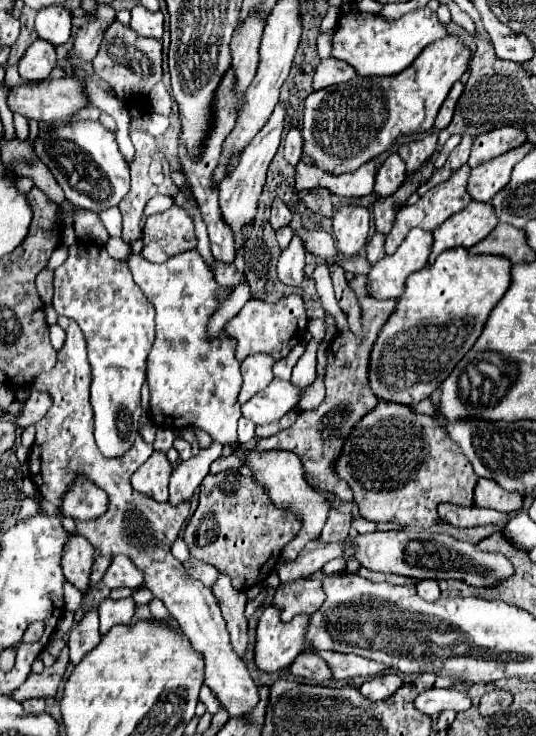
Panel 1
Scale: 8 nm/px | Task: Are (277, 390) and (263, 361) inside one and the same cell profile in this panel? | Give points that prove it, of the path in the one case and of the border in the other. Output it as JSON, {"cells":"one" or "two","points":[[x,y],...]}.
{"cells":"two","points":[[241,405],[245,404],[245,402],[248,402],[251,398],[253,398],[253,396],[255,396],[257,392],[264,390],[273,381],[274,377]]}

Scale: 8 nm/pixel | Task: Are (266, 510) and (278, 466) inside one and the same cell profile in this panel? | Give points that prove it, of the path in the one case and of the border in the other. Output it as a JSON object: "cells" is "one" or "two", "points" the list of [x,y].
{"cells":"two","points":[[252,477],[264,486],[267,494],[278,507],[292,510],[293,514],[296,514],[302,520],[301,530]]}

